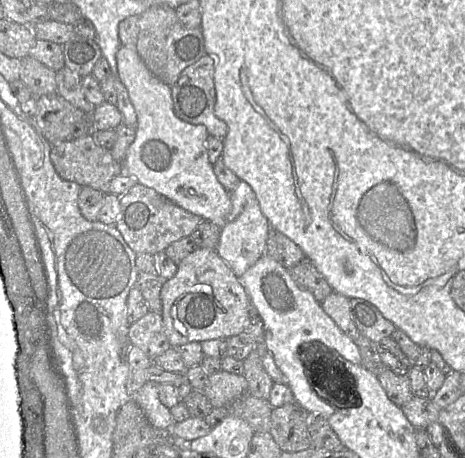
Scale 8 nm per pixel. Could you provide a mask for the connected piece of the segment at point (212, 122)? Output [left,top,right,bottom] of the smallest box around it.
[171,53,228,139]

